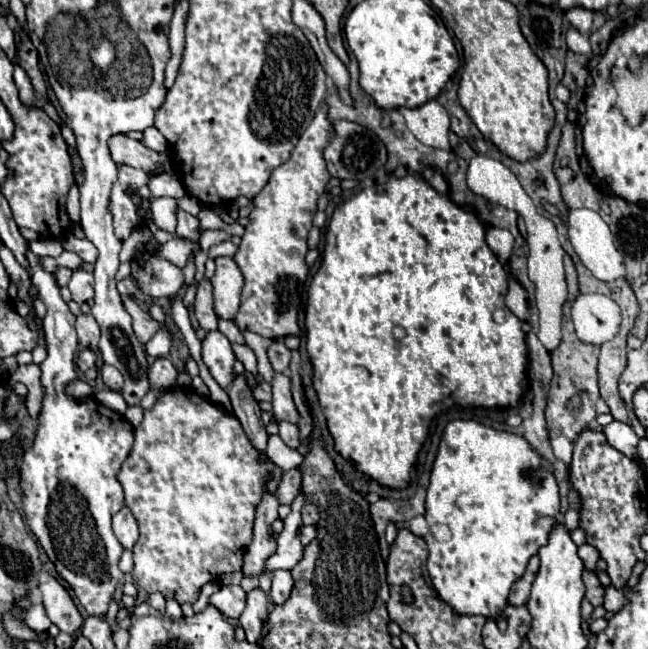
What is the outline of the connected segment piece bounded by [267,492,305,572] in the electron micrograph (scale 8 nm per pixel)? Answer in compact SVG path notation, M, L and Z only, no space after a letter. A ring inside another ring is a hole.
M299 492L291 504L289 516L283 520L283 532L277 536L277 552L267 560L269 572L275 572L279 568L291 570L303 558L303 544L299 540L299 530L303 528L301 522L303 504L305 504L305 494Z

